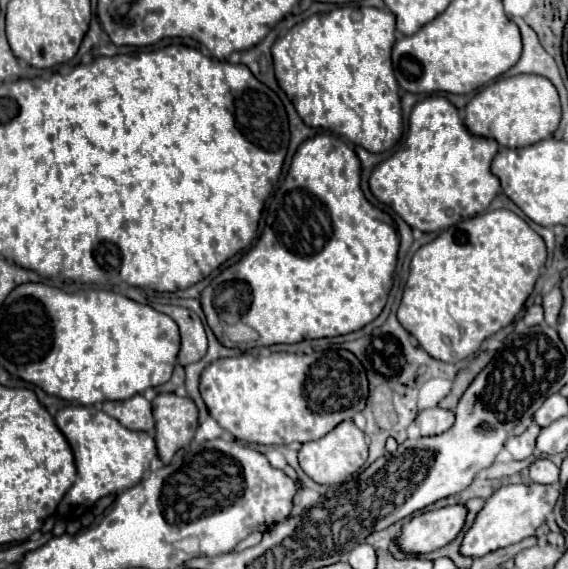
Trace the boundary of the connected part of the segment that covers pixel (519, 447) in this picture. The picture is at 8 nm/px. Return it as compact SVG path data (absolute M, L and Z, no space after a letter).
M530 424L528 430L520 436L510 436L508 442L506 442L506 448L508 452L516 458L516 460L524 460L528 456L534 454L534 442L536 442L536 436L538 436L540 428L536 424Z

